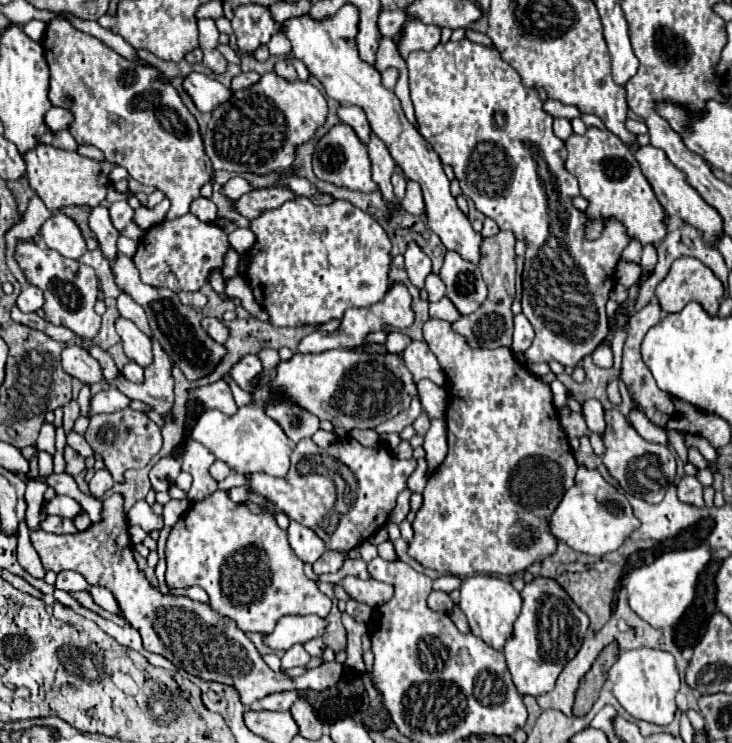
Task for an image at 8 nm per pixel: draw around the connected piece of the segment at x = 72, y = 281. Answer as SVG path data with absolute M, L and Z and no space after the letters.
M36 241L20 243L16 249L16 259L18 259L20 267L24 269L28 281L44 291L46 303L42 309L46 313L44 319L48 323L68 327L80 339L86 339L86 341L90 341L98 335L100 315L96 315L96 311L94 311L94 303L96 303L96 295L98 295L98 279L96 279L96 273L92 267L88 267L80 261L74 261L74 259L66 259L58 251L42 249L40 243L36 243Z

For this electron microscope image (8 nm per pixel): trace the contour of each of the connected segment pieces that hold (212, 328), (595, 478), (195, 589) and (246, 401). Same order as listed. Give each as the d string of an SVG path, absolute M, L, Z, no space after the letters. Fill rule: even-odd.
M204 317L204 321L202 321L202 325L204 325L204 329L206 329L206 333L216 341L216 343L226 343L226 339L228 339L228 335L230 335L230 331L228 331L228 327L220 321L220 319L212 319L212 317Z
M584 465L578 467L576 483L564 493L550 521L554 537L558 537L580 553L596 557L616 551L624 543L624 539L630 537L630 533L638 527L640 521L636 519L626 495L618 487L604 481L598 469L586 469Z
M192 586L192 587L187 587L187 588L180 588L180 589L172 589L169 588L169 591L172 595L176 595L176 596L187 596L190 597L191 599L194 599L196 601L200 601L202 603L209 603L209 598L207 593L198 586Z
M226 377L226 381L232 385L232 393L234 393L234 399L236 399L236 405L238 407L244 407L244 405L252 405L252 397L246 393L246 391L242 391L230 377Z

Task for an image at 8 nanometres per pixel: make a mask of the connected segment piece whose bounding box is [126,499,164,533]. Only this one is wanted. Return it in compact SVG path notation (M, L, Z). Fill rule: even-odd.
M142 499L138 501L128 513L126 513L126 519L128 519L128 525L138 525L142 527L146 533L152 533L152 531L160 531L164 527L164 519L160 515L154 515L154 511L150 509L150 505Z

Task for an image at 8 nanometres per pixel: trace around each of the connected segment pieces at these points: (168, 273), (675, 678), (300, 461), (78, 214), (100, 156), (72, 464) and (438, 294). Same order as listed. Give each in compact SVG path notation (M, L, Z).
M188 213L152 225L144 233L144 239L140 239L132 261L142 267L142 281L152 287L166 287L176 293L198 291L210 281L212 271L224 267L224 255L228 249L228 233L222 227L200 221L196 215Z
M632 649L624 651L618 661L608 671L608 681L614 683L614 697L618 703L636 719L668 725L676 713L676 693L680 689L680 675L676 669L676 661L670 653L660 649Z
M352 437L338 439L328 449L320 449L312 439L302 439L292 451L292 467L286 477L258 473L248 481L250 489L264 495L278 511L310 527L328 549L350 551L388 523L396 497L406 489L406 479L414 469L416 459L400 461L384 447L364 447Z
M82 205L82 207L64 207L64 209L60 209L64 215L68 215L70 219L74 219L74 223L80 227L80 231L82 231L82 235L84 235L84 239L90 239L90 237L94 237L94 233L90 231L90 227L88 227L88 217L90 217L90 207L86 207L86 205Z
M78 145L78 153L82 157L88 157L88 159L94 159L94 161L104 161L104 153L98 149L98 147L92 147L92 145Z
M66 447L64 449L64 459L66 459L66 473L68 475L78 475L78 473L82 473L86 467L84 467L84 457L82 455L78 455L74 449L70 449L70 447Z
M430 273L428 277L426 277L426 287L424 287L426 291L428 291L428 301L440 301L442 297L444 297L444 283L442 283L442 279L438 277L438 275L434 275L434 273Z

